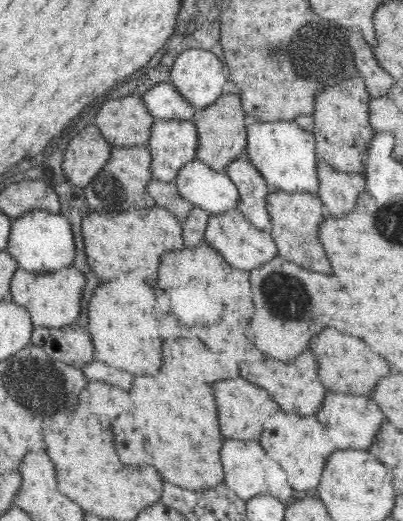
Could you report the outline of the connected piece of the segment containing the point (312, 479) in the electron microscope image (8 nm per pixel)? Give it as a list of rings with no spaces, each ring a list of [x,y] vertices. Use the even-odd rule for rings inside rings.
[[[283,410],[268,417],[258,440],[265,453],[283,467],[283,471],[287,473],[287,483],[293,487],[298,496],[304,495],[307,490],[317,488],[325,460],[335,450],[335,446],[333,448],[329,446],[329,438],[321,422],[319,422],[319,440],[317,440],[317,420],[303,420],[301,428],[301,420],[297,415]],[[307,440],[317,440],[317,442],[307,442]]]

